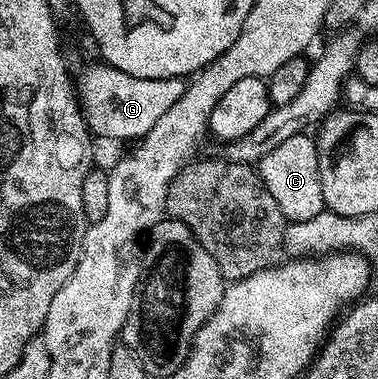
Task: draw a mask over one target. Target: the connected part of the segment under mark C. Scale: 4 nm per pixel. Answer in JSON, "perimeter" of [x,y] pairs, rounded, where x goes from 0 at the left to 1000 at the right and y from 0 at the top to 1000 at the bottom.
{"perimeter":[[[823,351],[767,359],[767,369],[735,380],[725,401],[704,401],[704,412],[683,433],[683,456],[714,517],[725,517],[735,549],[746,549],[746,570],[765,588],[815,580],[862,551],[852,517],[852,475],[841,454],[836,369]]]}

